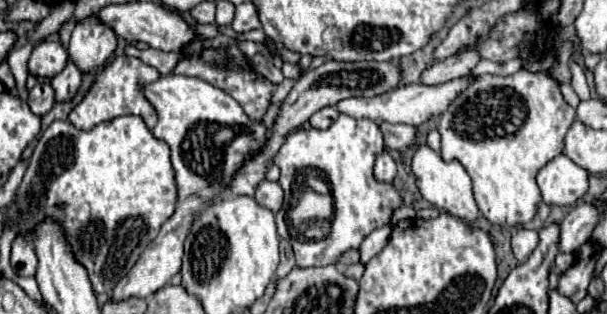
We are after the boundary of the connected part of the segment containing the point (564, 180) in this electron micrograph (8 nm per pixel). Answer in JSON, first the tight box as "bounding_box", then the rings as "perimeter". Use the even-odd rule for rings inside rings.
{"bounding_box":[537,154,589,206],"perimeter":[[[559,154],[547,162],[537,174],[537,186],[543,194],[543,202],[549,206],[575,204],[589,188],[589,172]]]}

